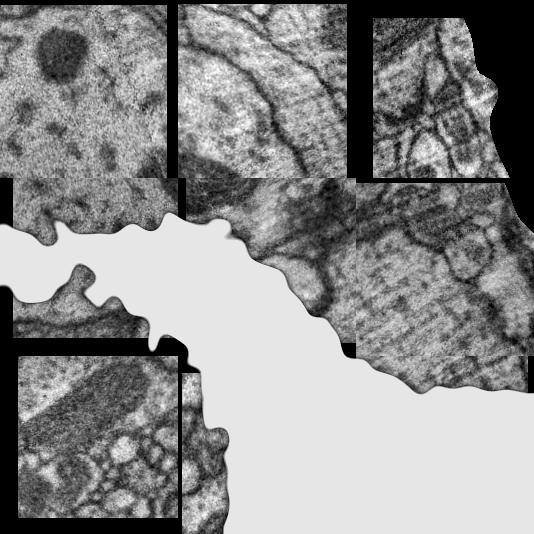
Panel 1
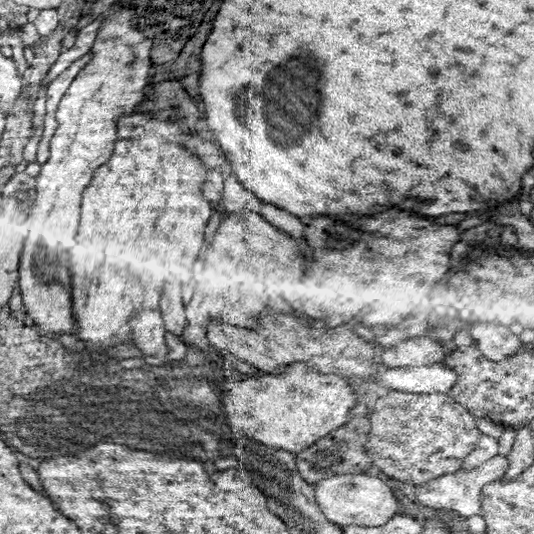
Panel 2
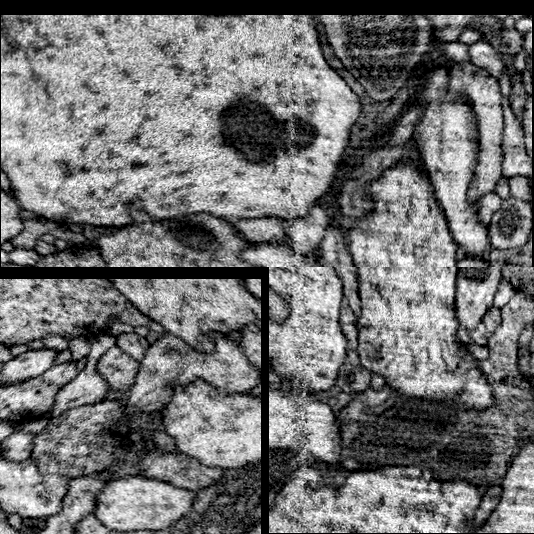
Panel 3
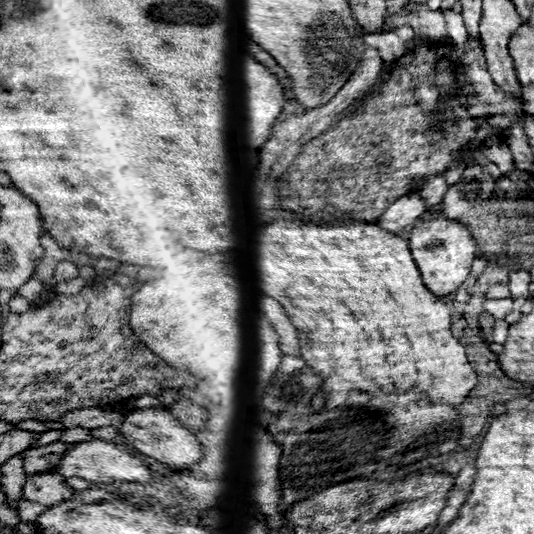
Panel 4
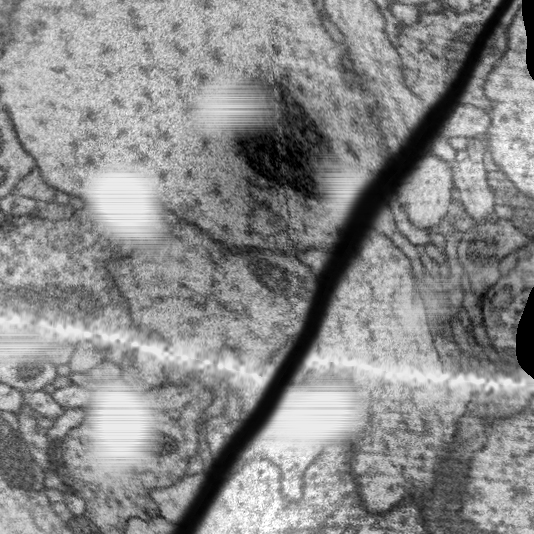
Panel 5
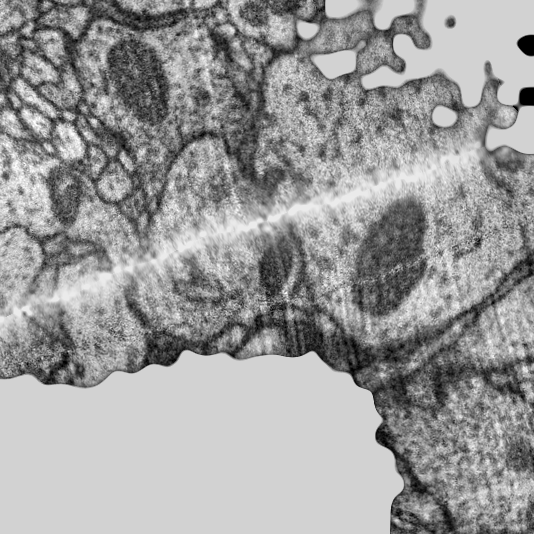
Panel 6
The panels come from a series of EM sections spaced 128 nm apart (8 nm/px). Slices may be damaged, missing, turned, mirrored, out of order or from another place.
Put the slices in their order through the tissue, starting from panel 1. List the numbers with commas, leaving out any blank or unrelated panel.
1, 5, 6, 4, 3, 2

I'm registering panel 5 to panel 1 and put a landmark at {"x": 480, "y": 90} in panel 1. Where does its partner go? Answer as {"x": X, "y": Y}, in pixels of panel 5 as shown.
{"x": 506, "y": 143}

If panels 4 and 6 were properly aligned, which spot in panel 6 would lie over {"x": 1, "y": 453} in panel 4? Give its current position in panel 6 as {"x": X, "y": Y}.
{"x": 43, "y": 73}

